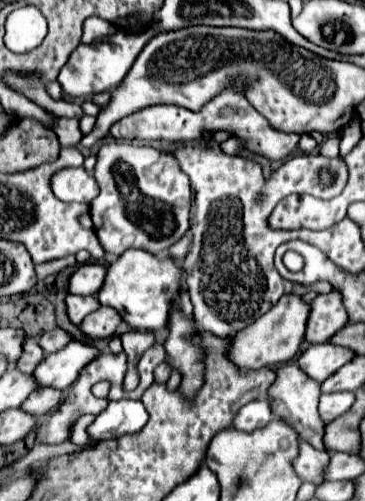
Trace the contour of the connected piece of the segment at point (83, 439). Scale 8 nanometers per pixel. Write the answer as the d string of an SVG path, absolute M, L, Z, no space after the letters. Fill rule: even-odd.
M83 415L71 429L71 441L75 445L89 445L91 437L87 435L87 427L95 421L95 415Z

